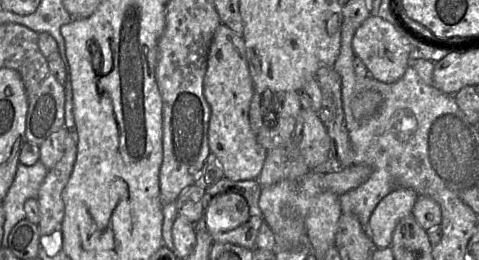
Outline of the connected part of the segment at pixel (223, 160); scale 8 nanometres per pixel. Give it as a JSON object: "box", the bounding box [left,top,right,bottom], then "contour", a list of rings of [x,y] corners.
{"box":[204,23,267,181],"contour":[[[221,23],[214,33],[208,53],[204,97],[211,108],[208,126],[210,152],[216,156],[224,177],[234,181],[257,179],[267,156],[267,150],[258,143],[249,122],[253,95],[254,86],[246,60],[244,40]]]}

